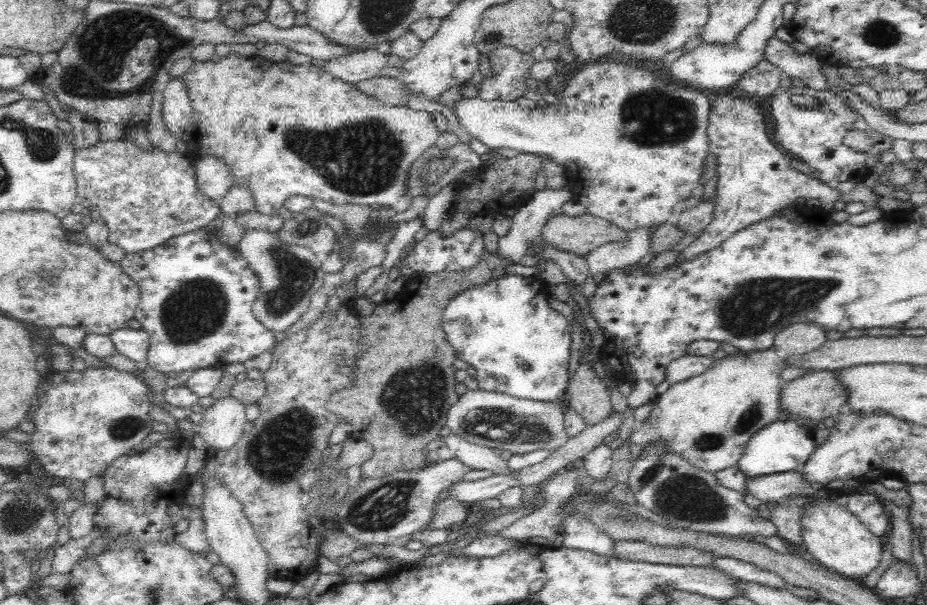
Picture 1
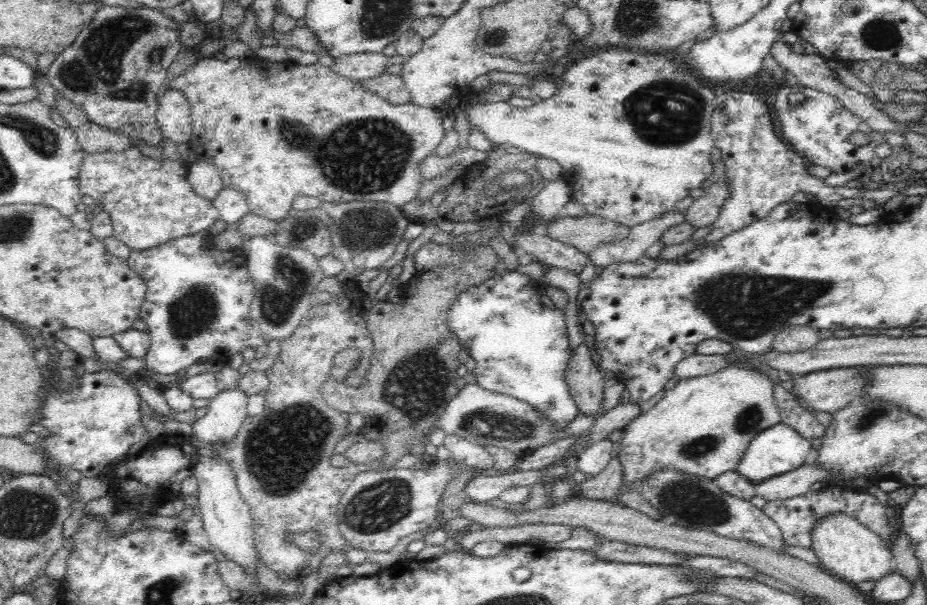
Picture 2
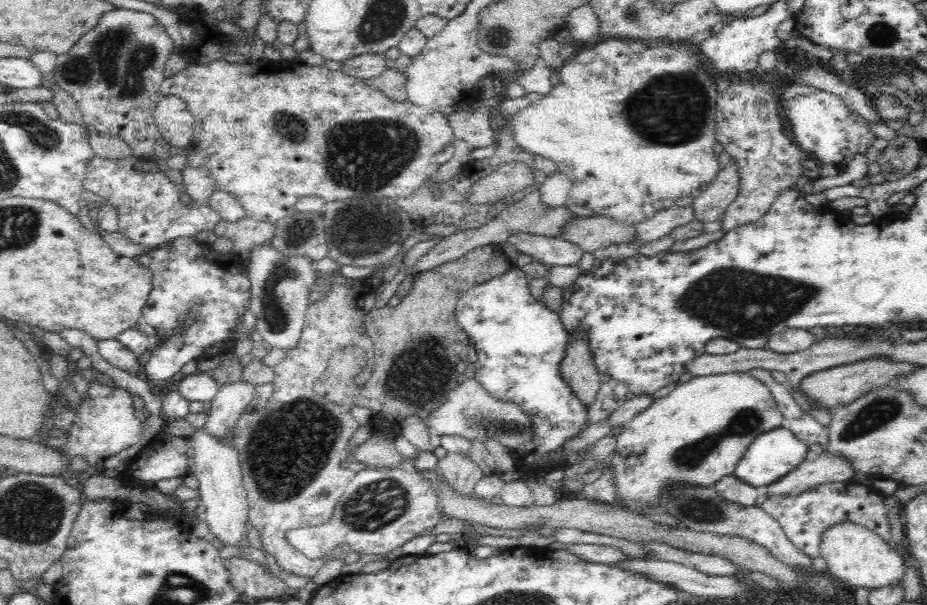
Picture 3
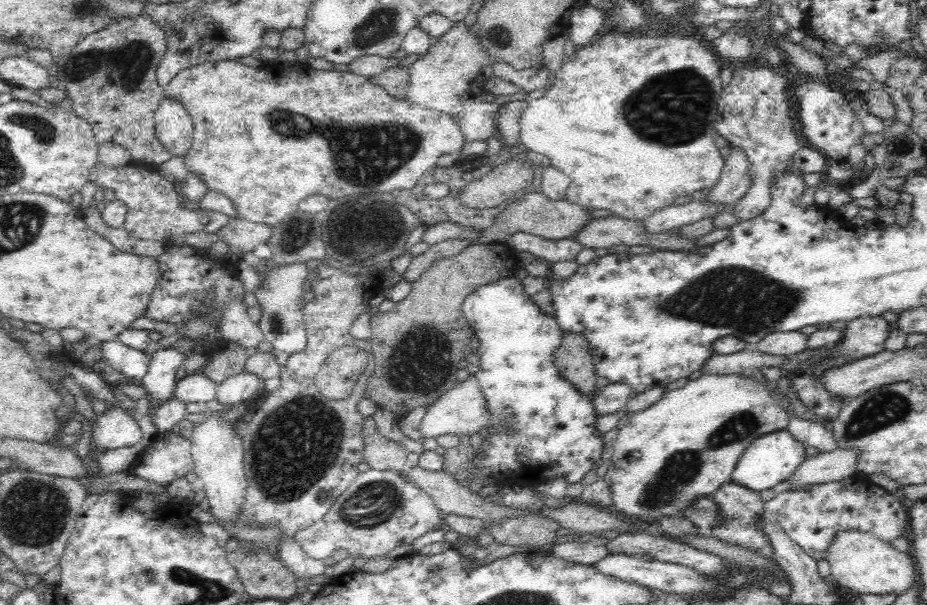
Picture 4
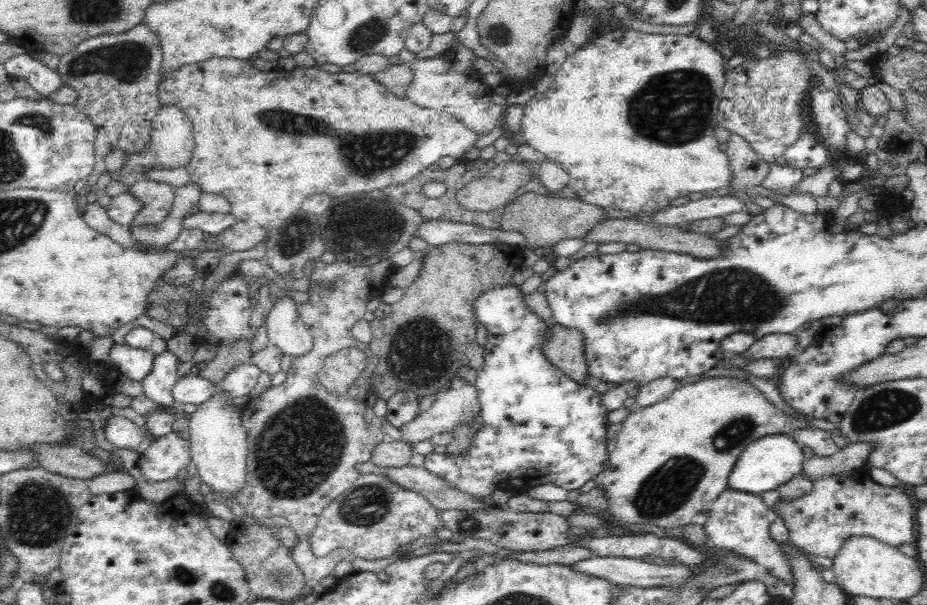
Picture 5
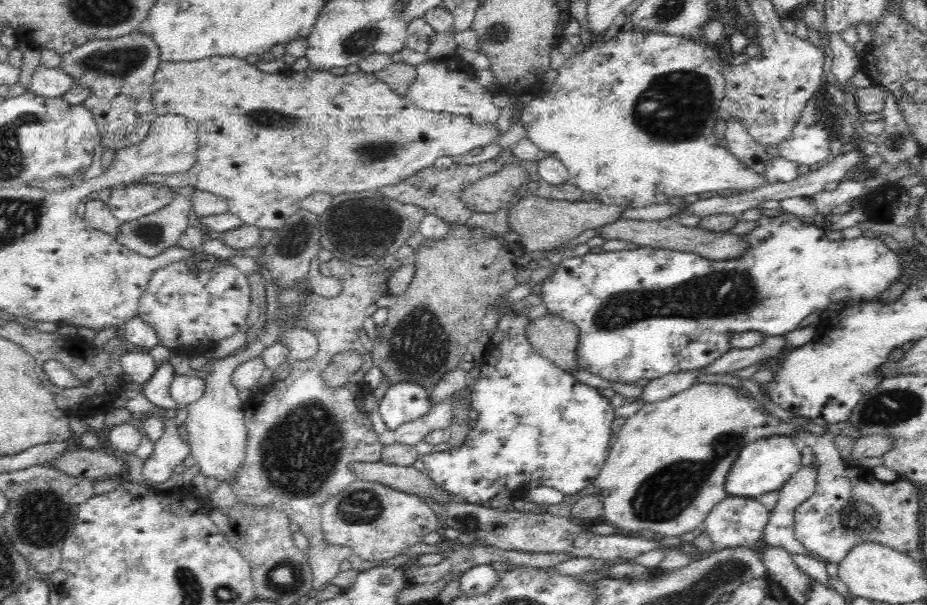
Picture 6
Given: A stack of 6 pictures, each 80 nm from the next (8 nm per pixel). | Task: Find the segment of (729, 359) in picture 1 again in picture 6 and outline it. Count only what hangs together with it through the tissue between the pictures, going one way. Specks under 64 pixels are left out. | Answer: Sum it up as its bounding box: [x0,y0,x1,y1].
[596,384,798,536]

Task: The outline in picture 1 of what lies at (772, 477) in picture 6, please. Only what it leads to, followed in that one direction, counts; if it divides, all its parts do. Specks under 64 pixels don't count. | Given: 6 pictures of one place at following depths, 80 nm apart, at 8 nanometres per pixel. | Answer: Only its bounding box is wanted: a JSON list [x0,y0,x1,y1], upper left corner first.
[737,418,816,478]

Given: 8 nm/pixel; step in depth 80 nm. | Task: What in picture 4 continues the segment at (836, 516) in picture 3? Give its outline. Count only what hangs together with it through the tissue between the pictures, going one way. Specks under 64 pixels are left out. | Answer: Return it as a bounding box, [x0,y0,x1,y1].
[763,473,909,560]

